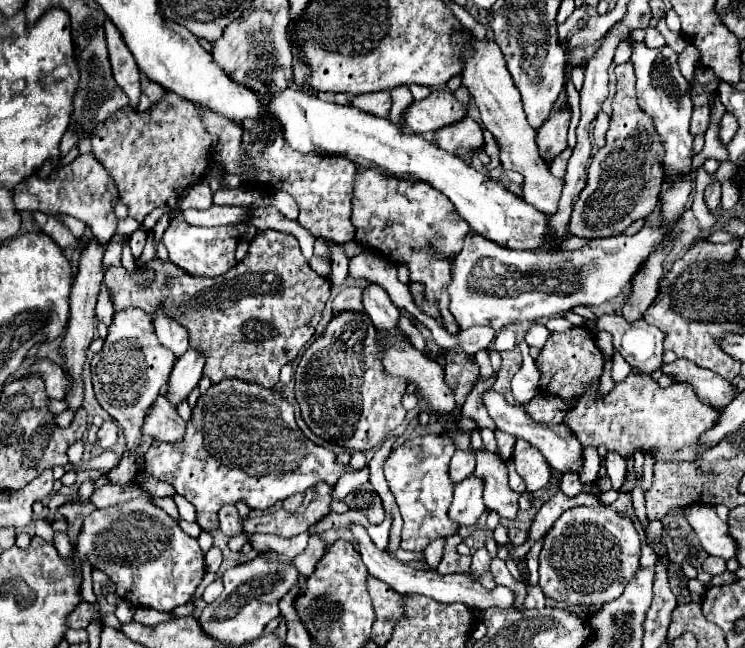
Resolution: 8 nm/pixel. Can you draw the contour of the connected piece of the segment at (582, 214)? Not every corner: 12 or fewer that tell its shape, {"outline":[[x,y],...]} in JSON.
{"outline":[[615,66],[607,144],[591,158],[569,234],[607,238],[647,218],[663,144]]}

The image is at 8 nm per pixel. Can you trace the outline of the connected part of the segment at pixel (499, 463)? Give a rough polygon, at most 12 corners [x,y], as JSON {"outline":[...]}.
{"outline":[[473,452],[473,474],[485,480],[485,506],[515,520],[519,494],[507,464],[493,452]]}

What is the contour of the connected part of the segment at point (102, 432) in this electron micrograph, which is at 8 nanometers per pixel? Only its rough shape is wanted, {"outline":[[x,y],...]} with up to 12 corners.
{"outline":[[103,422],[97,434],[97,444],[109,450],[117,444],[119,426]]}

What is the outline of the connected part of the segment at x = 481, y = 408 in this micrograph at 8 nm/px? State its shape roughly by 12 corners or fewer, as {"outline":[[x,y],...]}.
{"outline":[[497,373],[488,380],[479,378],[467,394],[461,416],[477,420],[479,426],[495,430],[481,400],[493,386]]}

